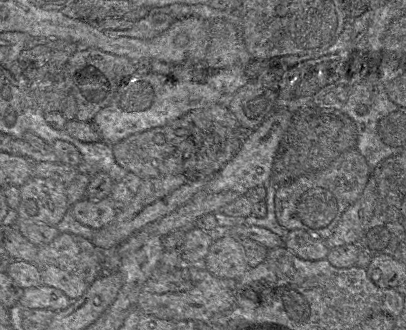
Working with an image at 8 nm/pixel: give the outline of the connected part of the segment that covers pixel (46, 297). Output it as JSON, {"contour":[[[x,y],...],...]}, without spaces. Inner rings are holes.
{"contour":[[[43,285],[26,289],[19,304],[23,309],[46,309],[59,313],[67,310],[72,302],[62,291]]]}

